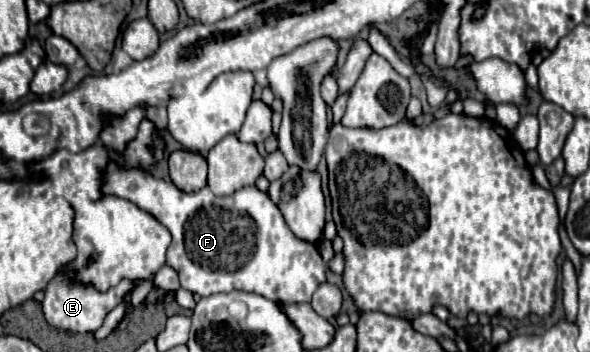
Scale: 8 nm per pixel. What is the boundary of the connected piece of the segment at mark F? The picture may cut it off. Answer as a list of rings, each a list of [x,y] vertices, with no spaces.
[[[110,160],[102,172],[102,194],[114,194],[124,200],[134,202],[138,208],[150,212],[160,224],[164,224],[172,234],[172,244],[166,252],[166,264],[174,268],[180,276],[180,286],[198,294],[202,298],[220,292],[252,292],[270,300],[282,300],[286,304],[310,302],[314,290],[326,282],[326,262],[322,260],[316,244],[302,242],[290,234],[282,212],[266,192],[254,186],[242,188],[230,196],[214,196],[214,192],[204,186],[196,192],[184,192],[172,182],[154,178],[142,168],[124,168],[120,162]]]

